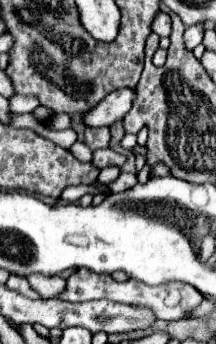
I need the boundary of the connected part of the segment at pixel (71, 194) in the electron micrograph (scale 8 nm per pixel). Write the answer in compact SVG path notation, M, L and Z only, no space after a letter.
M92 184L90 185L78 185L78 186L68 186L68 188L64 188L62 190L62 194L60 194L60 200L62 202L76 202L82 194L86 194L86 192L90 192L91 195L95 196L99 193L104 193L106 196L110 194L110 190L106 190L106 186L95 187Z

